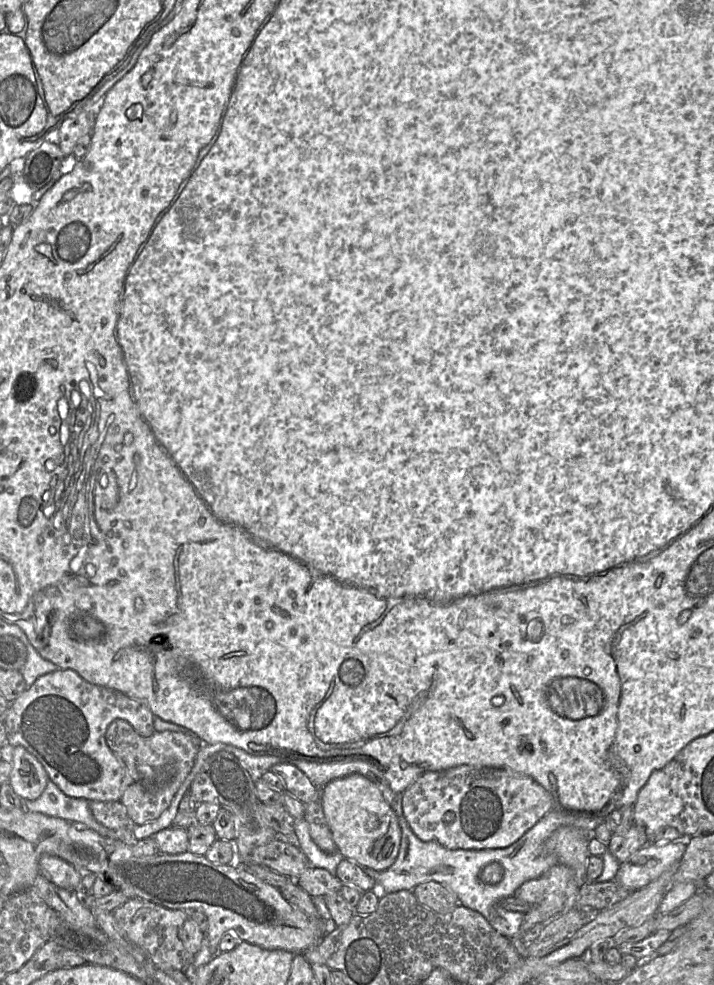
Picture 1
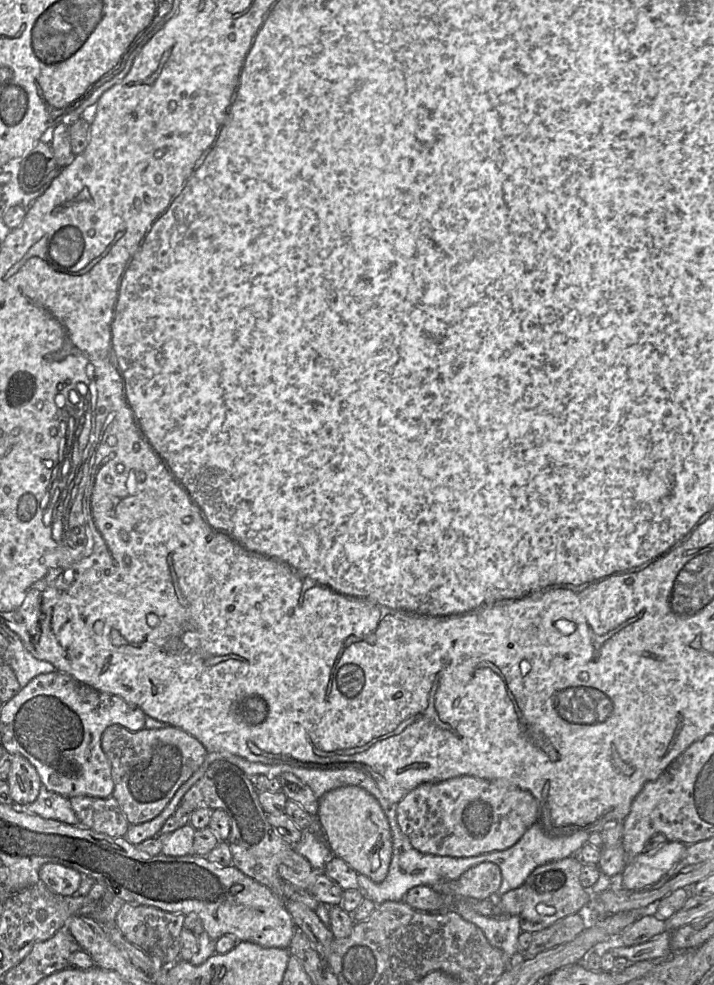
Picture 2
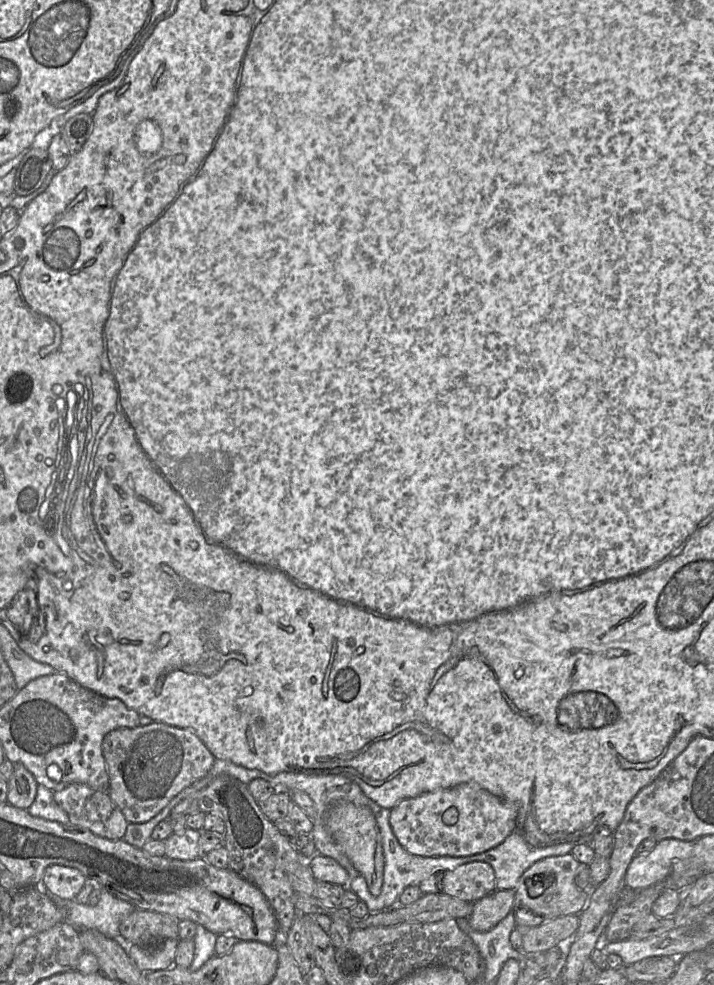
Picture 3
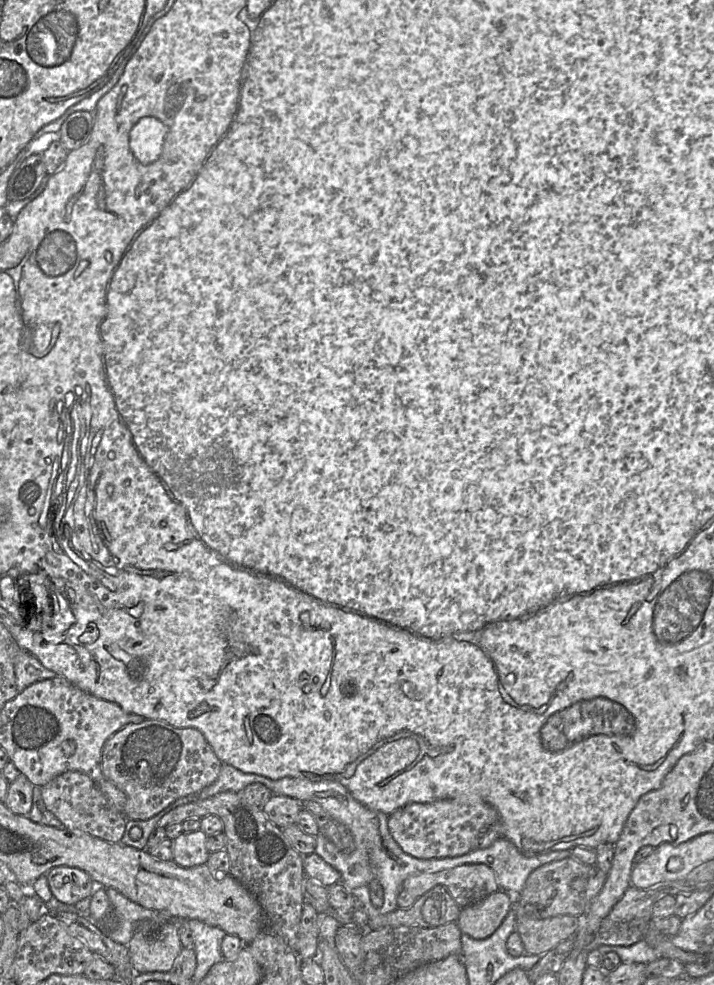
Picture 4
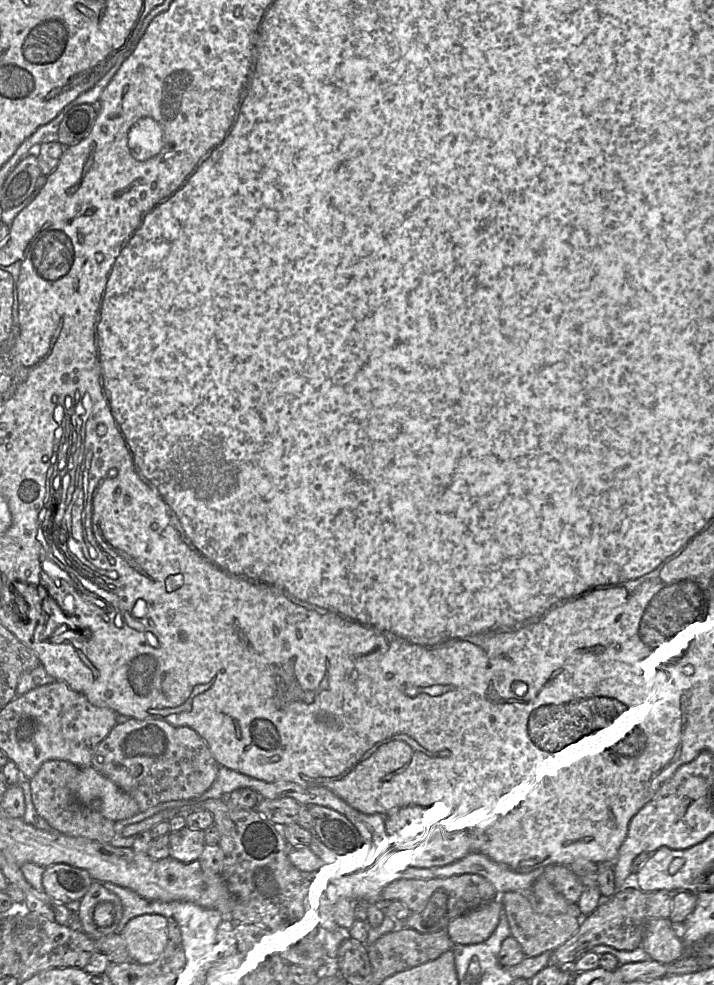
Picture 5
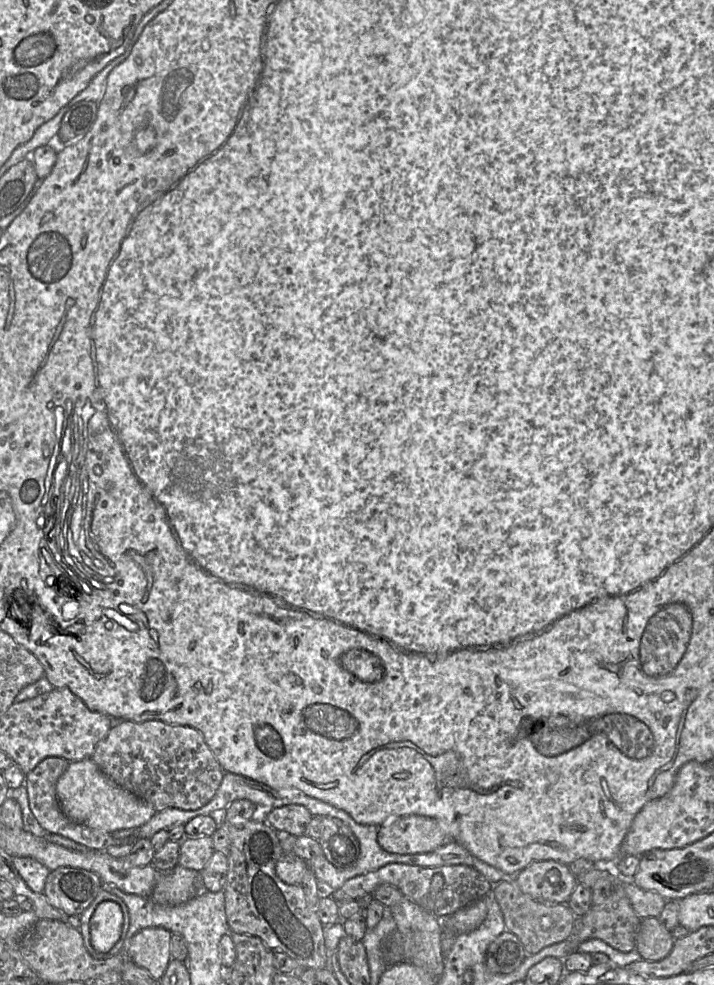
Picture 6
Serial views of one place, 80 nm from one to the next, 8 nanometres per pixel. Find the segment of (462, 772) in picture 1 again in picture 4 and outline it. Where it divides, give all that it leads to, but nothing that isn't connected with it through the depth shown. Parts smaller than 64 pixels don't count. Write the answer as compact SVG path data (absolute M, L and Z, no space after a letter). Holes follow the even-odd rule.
M477 794L410 803L388 815L388 828L401 849L418 859L457 857L491 846L502 837L497 809Z

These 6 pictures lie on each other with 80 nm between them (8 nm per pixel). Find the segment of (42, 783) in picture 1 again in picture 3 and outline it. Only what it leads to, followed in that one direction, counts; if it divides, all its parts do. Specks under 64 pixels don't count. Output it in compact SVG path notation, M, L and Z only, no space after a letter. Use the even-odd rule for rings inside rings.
M13 763L14 772L8 780L7 802L14 807L28 809L36 797L38 783L21 763Z

